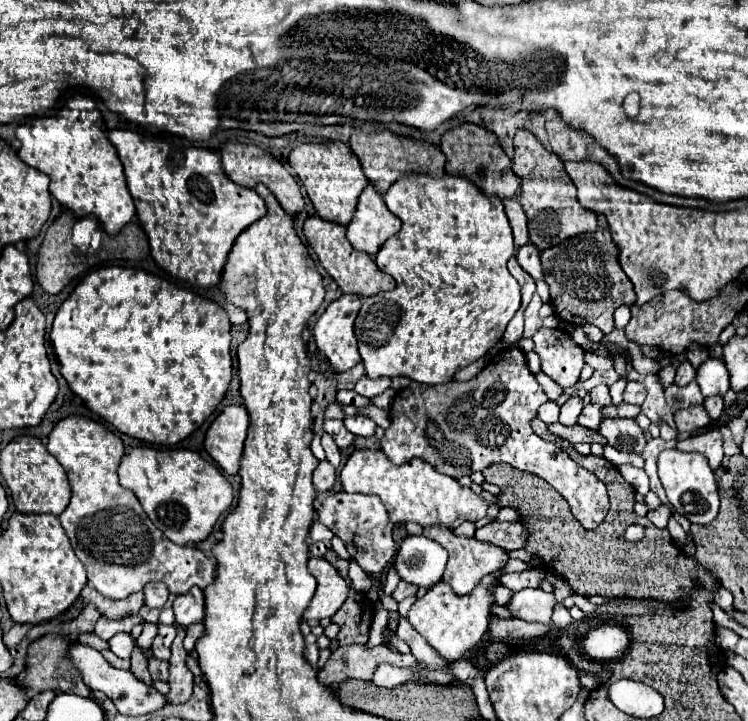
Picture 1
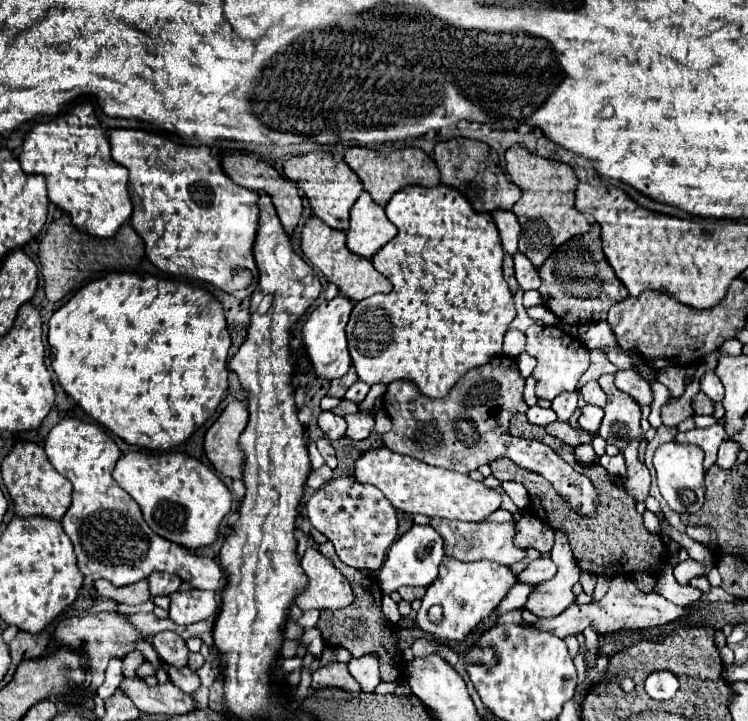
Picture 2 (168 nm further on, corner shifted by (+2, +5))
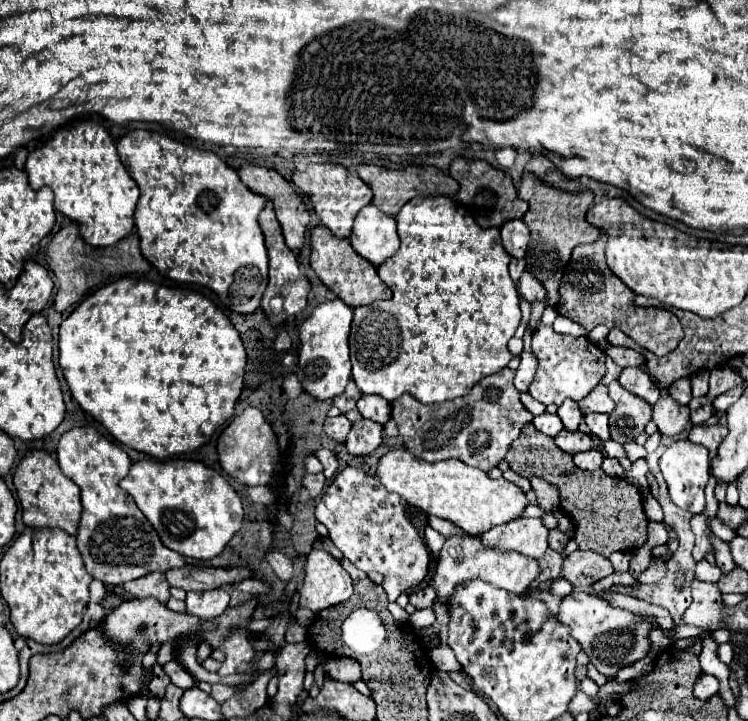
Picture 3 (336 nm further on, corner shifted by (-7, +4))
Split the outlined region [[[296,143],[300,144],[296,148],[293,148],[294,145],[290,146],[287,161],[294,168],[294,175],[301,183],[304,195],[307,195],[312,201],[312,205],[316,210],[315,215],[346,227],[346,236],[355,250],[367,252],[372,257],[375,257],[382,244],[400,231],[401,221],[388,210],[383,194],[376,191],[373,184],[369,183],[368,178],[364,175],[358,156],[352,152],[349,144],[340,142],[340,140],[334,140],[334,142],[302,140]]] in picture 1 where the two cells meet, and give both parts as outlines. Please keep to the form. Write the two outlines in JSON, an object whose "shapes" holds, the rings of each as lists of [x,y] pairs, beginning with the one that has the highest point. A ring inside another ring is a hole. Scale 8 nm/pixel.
{"shapes":[[[[340,140],[307,141],[296,143],[298,146],[289,148],[288,163],[294,168],[294,175],[302,185],[304,195],[307,195],[314,205],[315,215],[347,227],[354,217],[358,198],[362,190],[368,186],[369,180],[364,175],[358,156],[352,152],[349,144]]],[[[373,184],[362,190],[352,221],[346,227],[346,236],[355,250],[375,257],[382,244],[401,228],[401,221],[388,210],[383,194]]]]}

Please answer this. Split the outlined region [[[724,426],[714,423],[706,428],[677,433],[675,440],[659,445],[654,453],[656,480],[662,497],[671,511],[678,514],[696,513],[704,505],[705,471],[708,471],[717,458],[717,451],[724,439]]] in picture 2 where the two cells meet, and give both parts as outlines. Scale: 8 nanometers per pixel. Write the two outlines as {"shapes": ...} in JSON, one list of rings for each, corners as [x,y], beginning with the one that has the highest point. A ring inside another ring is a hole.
{"shapes":[[[[716,422],[706,428],[695,428],[692,431],[686,431],[686,433],[677,433],[675,441],[694,444],[700,447],[700,450],[704,451],[703,467],[705,471],[708,471],[708,469],[715,465],[717,451],[723,442],[724,435],[724,426]]],[[[672,440],[659,445],[653,456],[657,485],[670,510],[678,514],[698,512],[705,500],[704,451],[694,444]]]]}

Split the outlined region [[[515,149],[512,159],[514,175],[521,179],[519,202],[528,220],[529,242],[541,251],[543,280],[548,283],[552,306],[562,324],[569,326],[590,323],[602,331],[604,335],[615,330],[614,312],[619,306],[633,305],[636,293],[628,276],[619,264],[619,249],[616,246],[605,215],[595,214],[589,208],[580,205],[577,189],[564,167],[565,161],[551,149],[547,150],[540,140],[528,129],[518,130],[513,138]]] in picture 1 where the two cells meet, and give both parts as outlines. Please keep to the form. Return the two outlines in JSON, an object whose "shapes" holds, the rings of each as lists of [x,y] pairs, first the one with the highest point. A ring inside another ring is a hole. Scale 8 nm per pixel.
{"shapes":[[[[520,128],[513,141],[515,153],[512,170],[514,175],[521,179],[521,191],[518,197],[528,220],[529,242],[543,251],[555,244],[561,244],[571,236],[583,232],[595,232],[598,215],[580,205],[577,189],[566,172],[563,158],[542,146],[540,140],[528,129]]],[[[598,215],[595,232],[583,232],[563,240],[561,244],[541,251],[543,280],[548,283],[552,306],[562,324],[569,326],[590,323],[604,335],[615,330],[614,312],[619,306],[633,305],[636,293],[628,276],[619,264],[619,249],[616,246],[605,215]]]]}

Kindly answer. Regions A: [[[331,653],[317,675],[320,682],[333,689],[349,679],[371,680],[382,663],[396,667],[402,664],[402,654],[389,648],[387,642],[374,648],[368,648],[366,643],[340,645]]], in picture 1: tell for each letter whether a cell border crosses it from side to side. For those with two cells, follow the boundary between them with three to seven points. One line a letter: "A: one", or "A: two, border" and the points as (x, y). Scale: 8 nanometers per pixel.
A: one

